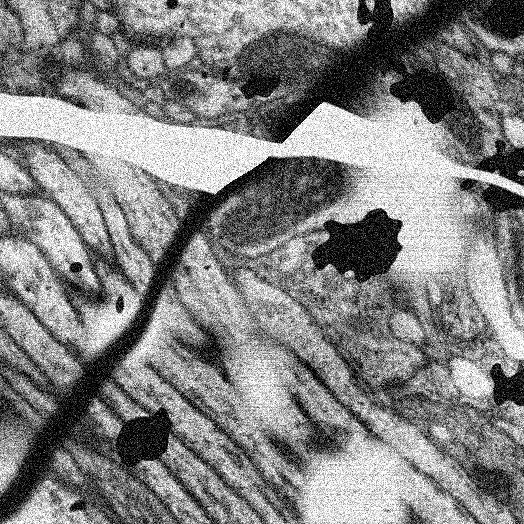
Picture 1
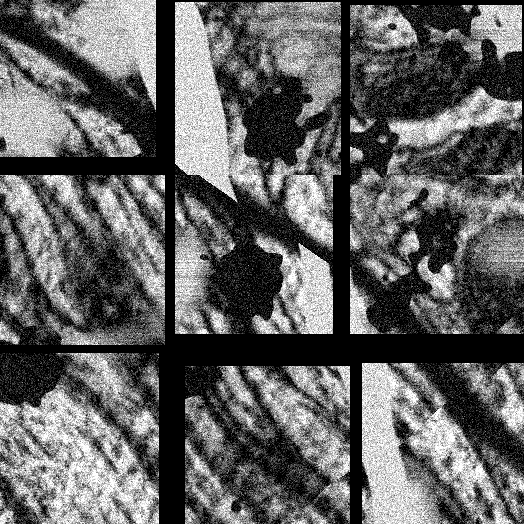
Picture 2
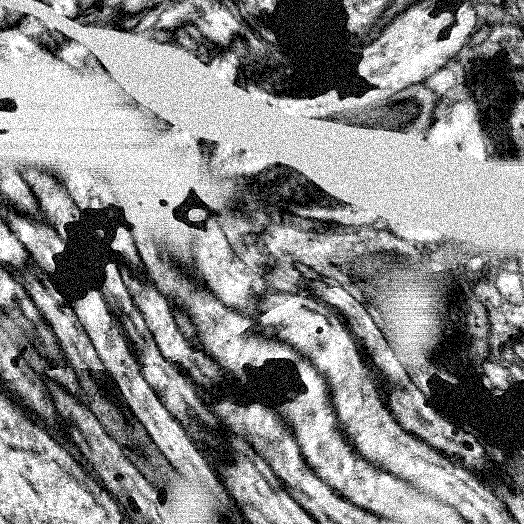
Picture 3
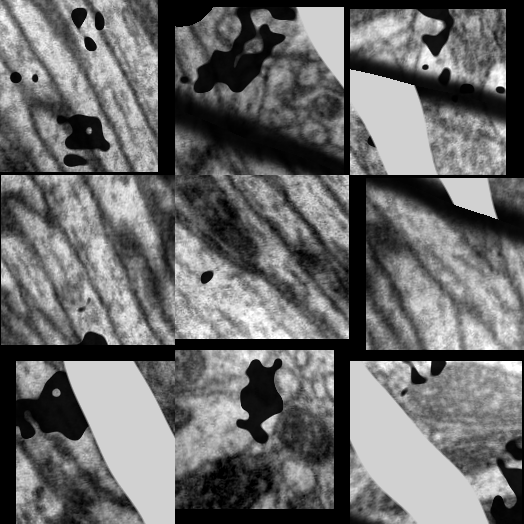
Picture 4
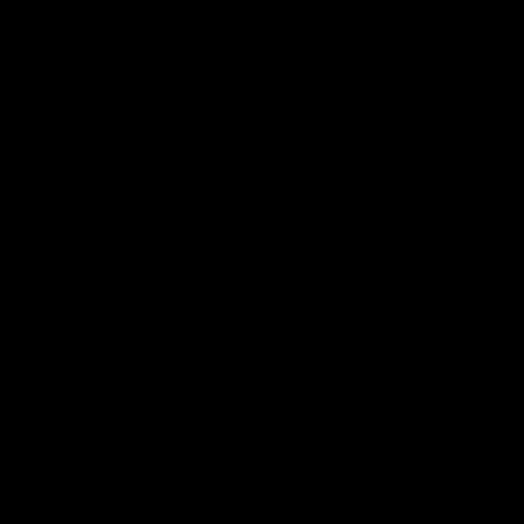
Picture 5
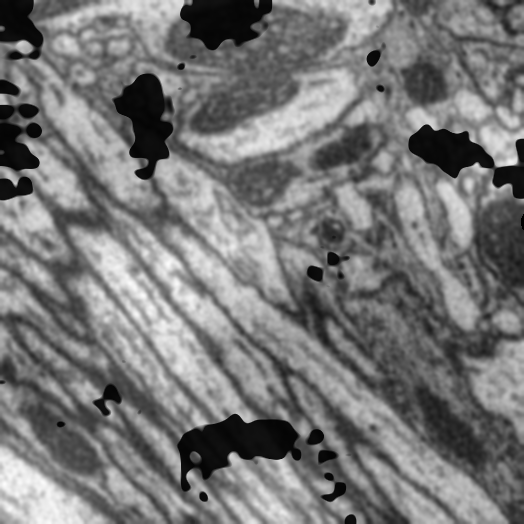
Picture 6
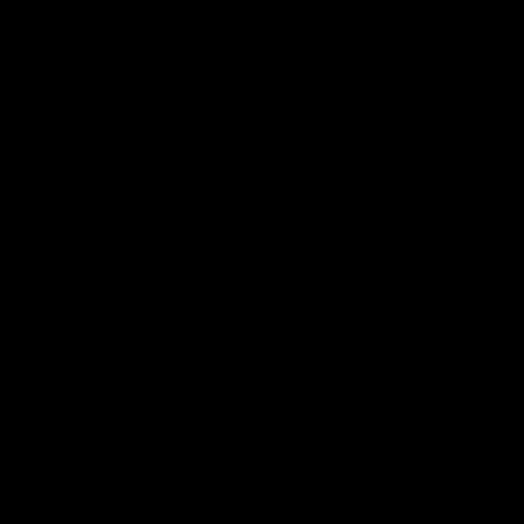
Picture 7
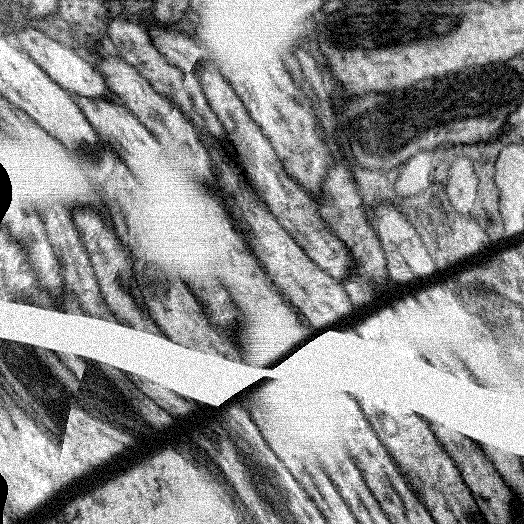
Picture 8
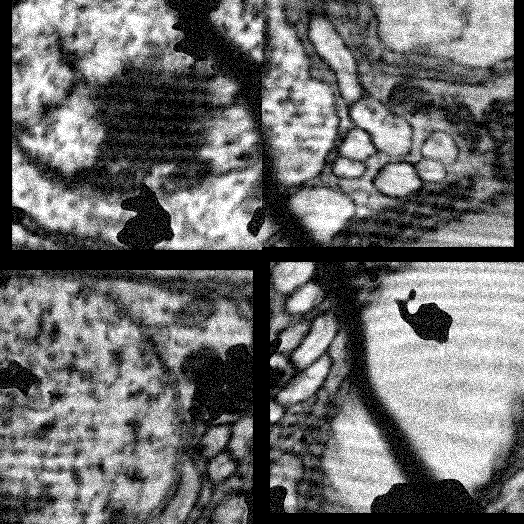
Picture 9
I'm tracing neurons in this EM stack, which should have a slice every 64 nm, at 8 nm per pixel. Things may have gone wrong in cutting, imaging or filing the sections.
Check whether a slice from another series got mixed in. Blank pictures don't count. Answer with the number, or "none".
9

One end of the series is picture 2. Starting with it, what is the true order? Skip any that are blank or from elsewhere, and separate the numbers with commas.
2, 3, 1, 8, 4, 6

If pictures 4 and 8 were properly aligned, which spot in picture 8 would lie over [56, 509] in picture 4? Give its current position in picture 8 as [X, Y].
[457, 478]

